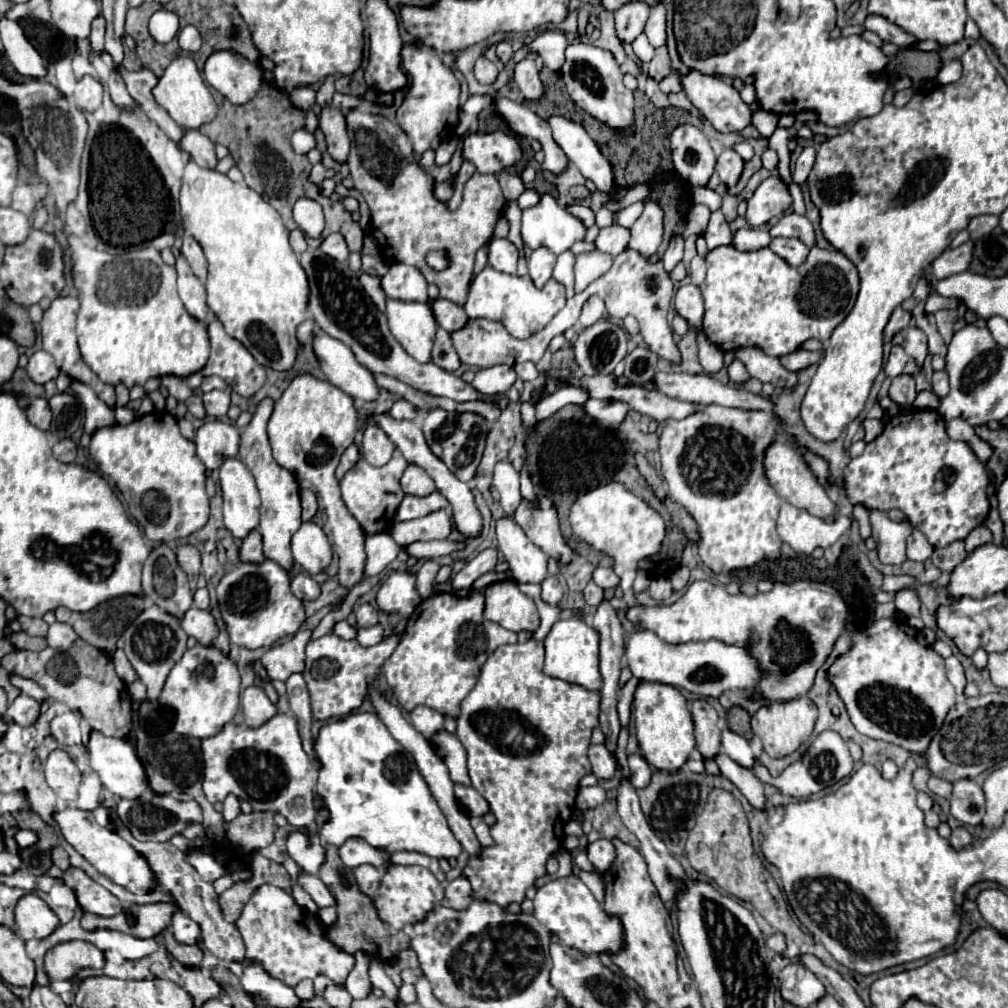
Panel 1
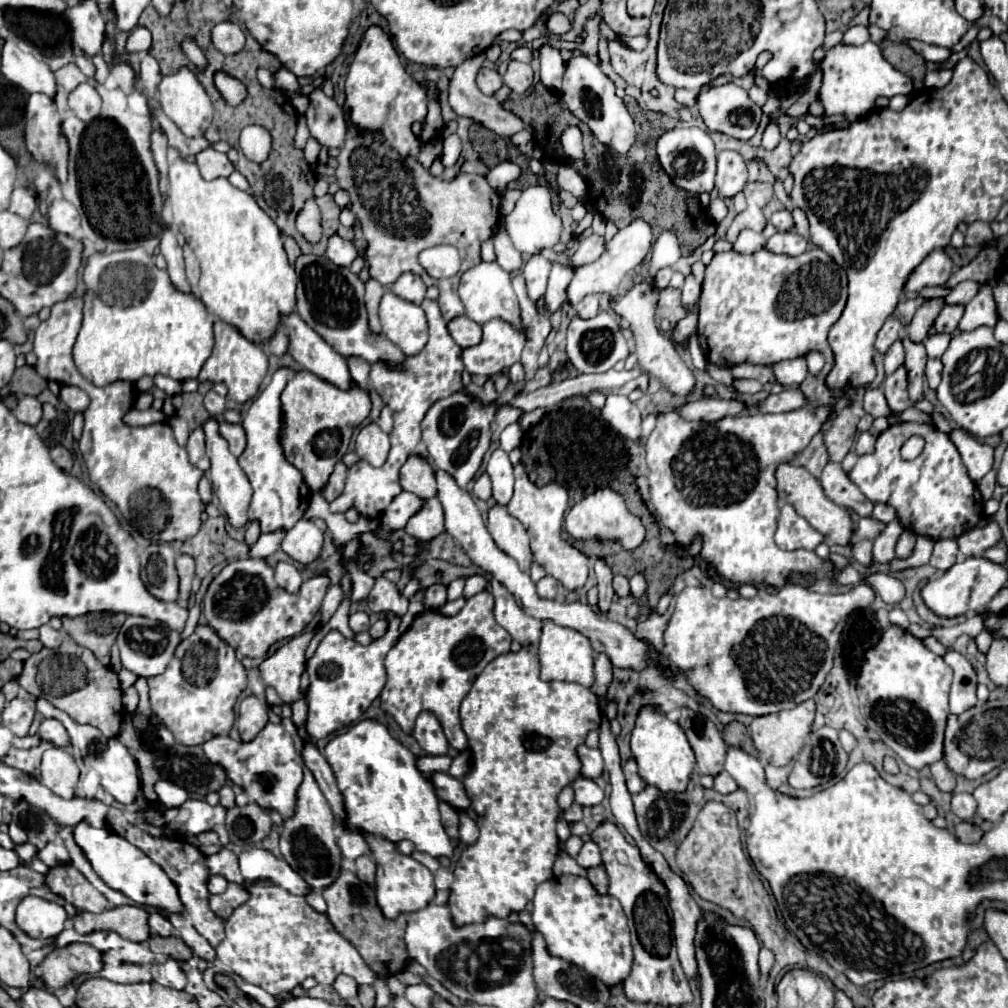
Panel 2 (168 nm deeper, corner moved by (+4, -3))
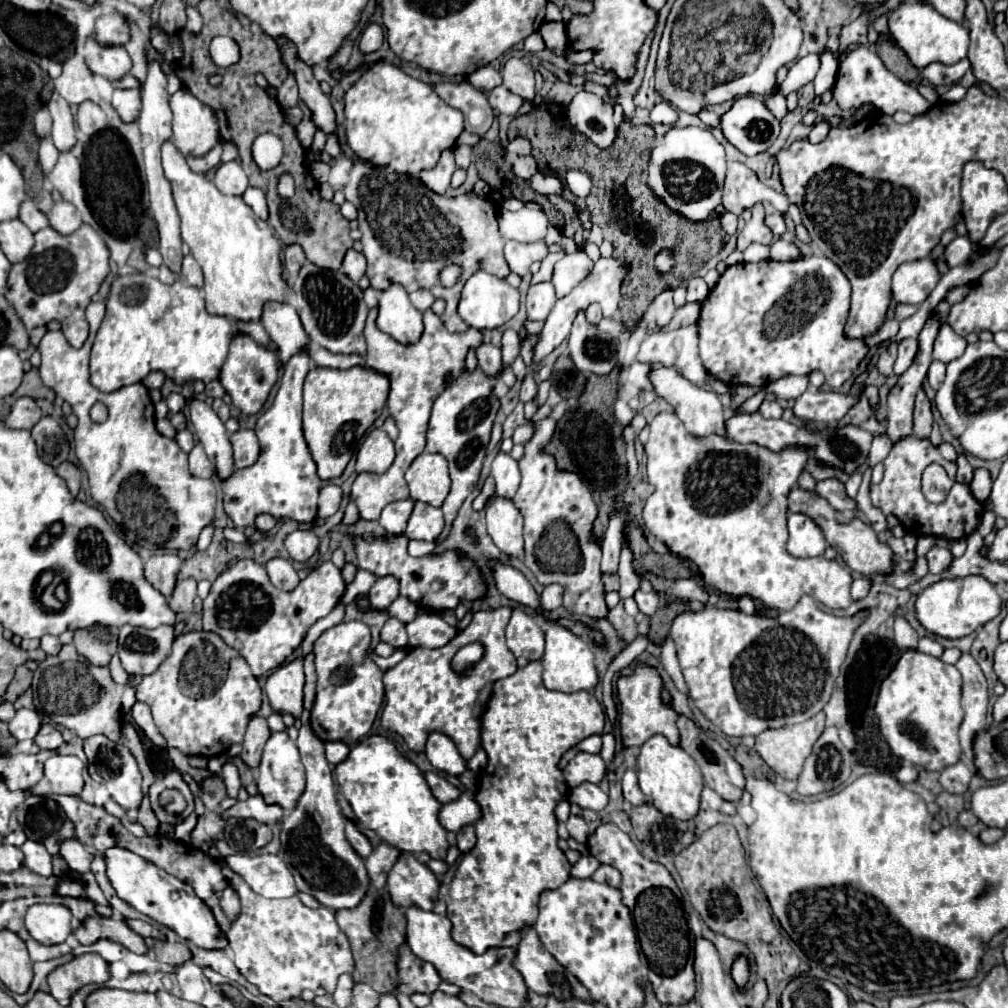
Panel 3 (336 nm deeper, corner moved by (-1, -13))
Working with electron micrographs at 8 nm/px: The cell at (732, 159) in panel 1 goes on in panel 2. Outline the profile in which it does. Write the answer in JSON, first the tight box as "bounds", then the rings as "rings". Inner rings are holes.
{"bounds":[716,152,748,198],"rings":[[[720,152],[718,154],[718,174],[716,174],[716,190],[724,198],[732,198],[744,190],[748,180],[748,168],[740,154],[736,152]]]}

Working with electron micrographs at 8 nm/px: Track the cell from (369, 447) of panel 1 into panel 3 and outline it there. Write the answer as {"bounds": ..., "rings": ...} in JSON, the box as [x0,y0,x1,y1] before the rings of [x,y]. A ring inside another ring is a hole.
{"bounds":[357,428,395,474],"rings":[[[379,428],[371,430],[357,452],[357,472],[373,472],[383,474],[395,460],[393,440]]]}

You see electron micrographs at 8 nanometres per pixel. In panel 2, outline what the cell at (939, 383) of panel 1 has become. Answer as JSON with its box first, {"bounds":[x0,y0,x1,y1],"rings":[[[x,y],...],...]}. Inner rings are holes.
{"bounds":[926,358,942,390],"rings":[[[928,358],[926,380],[928,380],[930,388],[936,390],[936,386],[940,384],[940,374],[942,374],[942,362],[940,362],[940,358]]]}

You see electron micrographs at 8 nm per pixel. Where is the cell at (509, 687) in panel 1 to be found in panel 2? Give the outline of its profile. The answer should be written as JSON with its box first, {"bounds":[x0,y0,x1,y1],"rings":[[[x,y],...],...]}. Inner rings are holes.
{"bounds":[448,646,602,926],"rings":[[[524,646],[520,652],[508,652],[502,654],[500,658],[492,660],[482,672],[480,676],[474,680],[472,690],[468,692],[468,696],[464,698],[462,706],[460,706],[460,718],[462,718],[462,728],[468,736],[468,748],[472,752],[472,772],[468,772],[462,780],[466,794],[470,798],[470,808],[478,814],[476,824],[480,828],[480,836],[474,844],[470,844],[458,858],[456,866],[454,866],[454,882],[450,886],[450,898],[448,898],[448,908],[452,912],[454,924],[456,926],[464,926],[464,924],[478,924],[478,922],[486,922],[488,918],[508,918],[510,912],[522,912],[526,908],[528,902],[532,902],[534,898],[534,890],[538,884],[550,880],[552,874],[552,866],[554,860],[558,856],[558,836],[556,836],[556,820],[560,818],[560,808],[558,808],[558,794],[564,786],[572,784],[574,778],[580,776],[580,760],[576,756],[576,746],[582,744],[586,740],[586,734],[590,730],[598,730],[600,722],[602,722],[602,712],[598,708],[598,698],[596,694],[580,684],[568,684],[568,682],[542,682],[540,680],[540,664],[538,664],[538,646]]]}

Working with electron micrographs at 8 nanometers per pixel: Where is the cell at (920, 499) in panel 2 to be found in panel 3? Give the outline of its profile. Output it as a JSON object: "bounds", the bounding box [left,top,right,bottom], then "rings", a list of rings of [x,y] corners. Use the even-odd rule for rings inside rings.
{"bounds":[871,434,983,540],"rings":[[[911,434],[905,440],[895,442],[893,450],[883,460],[883,464],[885,464],[883,480],[879,484],[871,484],[871,502],[879,510],[883,510],[883,514],[897,516],[903,530],[915,538],[939,536],[939,538],[947,538],[947,540],[961,540],[977,530],[977,526],[981,522],[981,514],[983,514],[983,504],[979,500],[975,500],[975,496],[969,490],[969,484],[961,484],[957,480],[941,504],[927,502],[921,492],[921,474],[931,462],[941,464],[947,470],[949,478],[955,480],[957,464],[945,460],[939,454],[939,450],[931,444],[929,438],[919,438],[919,436]]]}

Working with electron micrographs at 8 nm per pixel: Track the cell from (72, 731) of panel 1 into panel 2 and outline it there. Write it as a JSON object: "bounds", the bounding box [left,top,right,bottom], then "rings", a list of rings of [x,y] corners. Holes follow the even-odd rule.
{"bounds":[38,720,68,746],"rings":[[[42,720],[38,736],[42,740],[52,742],[54,746],[66,746],[68,744],[68,732],[64,730],[64,726],[58,720]]]}

